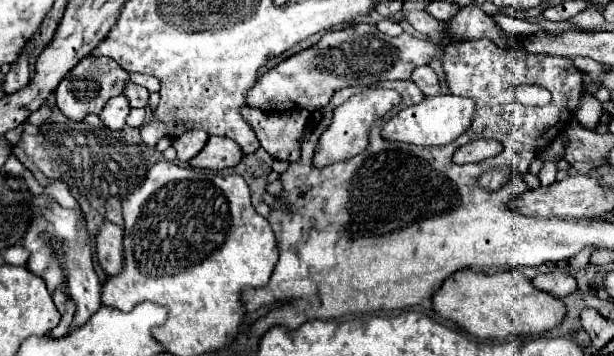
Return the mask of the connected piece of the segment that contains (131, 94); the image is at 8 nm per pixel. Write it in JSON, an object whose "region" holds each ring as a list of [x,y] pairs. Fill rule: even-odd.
{"region":[[[126,83],[126,99],[130,101],[130,107],[146,107],[148,103],[148,91],[140,85],[134,85],[134,83]]]}

